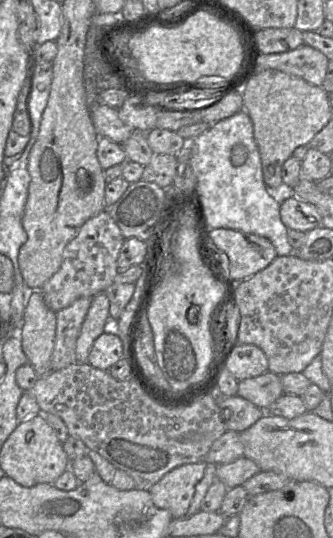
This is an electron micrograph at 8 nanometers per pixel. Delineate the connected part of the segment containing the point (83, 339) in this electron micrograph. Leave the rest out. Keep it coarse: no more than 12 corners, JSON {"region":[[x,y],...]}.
{"region":[[105,292],[93,297],[76,343],[79,363],[88,363],[104,333],[110,310]]}

